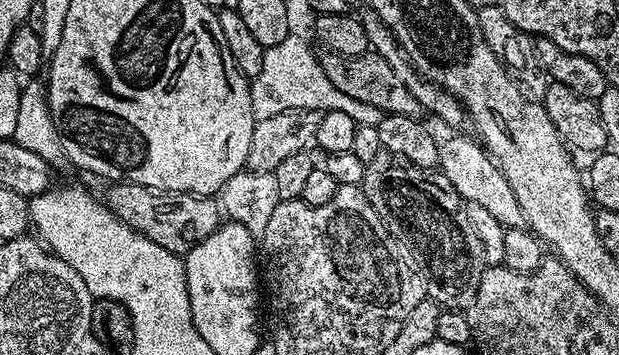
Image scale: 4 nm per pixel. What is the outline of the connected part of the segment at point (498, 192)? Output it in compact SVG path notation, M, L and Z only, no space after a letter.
M451 133L439 144L438 170L449 177L449 185L457 189L464 204L482 205L506 229L509 227L527 227L527 218L521 209L513 189L509 189L509 181L503 176L503 170L496 165L487 154L482 142L470 139L466 133Z

